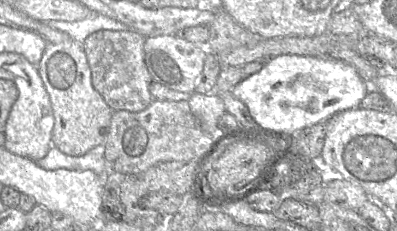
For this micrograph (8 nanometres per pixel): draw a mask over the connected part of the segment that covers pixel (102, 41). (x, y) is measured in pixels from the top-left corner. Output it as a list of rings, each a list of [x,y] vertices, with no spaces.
[[[100,30],[83,42],[95,90],[113,111],[140,112],[153,101],[149,86],[153,81],[144,59],[145,37],[134,30]]]

